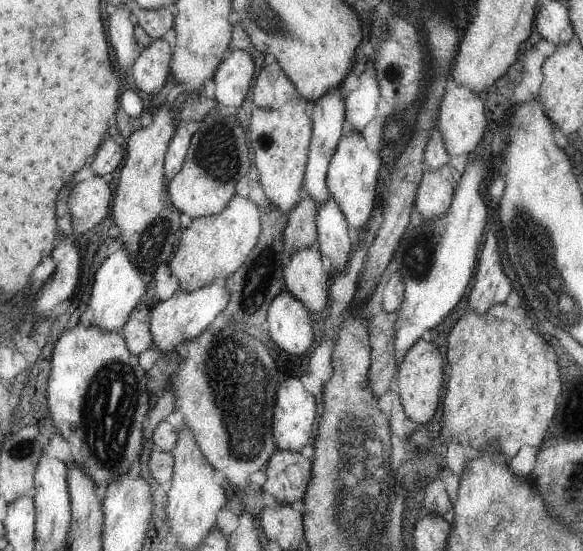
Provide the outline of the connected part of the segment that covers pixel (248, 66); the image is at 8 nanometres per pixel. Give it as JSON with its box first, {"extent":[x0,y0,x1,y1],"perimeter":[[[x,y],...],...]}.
{"extent":[215,50,256,110],"perimeter":[[[235,50],[216,71],[215,102],[225,110],[225,106],[239,108],[249,92],[251,78],[256,74],[255,60],[247,51]]]}

